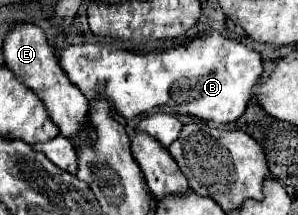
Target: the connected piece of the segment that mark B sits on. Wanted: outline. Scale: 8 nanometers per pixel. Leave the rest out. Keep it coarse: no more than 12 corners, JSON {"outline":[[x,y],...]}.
{"outline":[[220,33],[148,55],[72,45],[60,67],[124,119],[220,125],[264,71]]}

